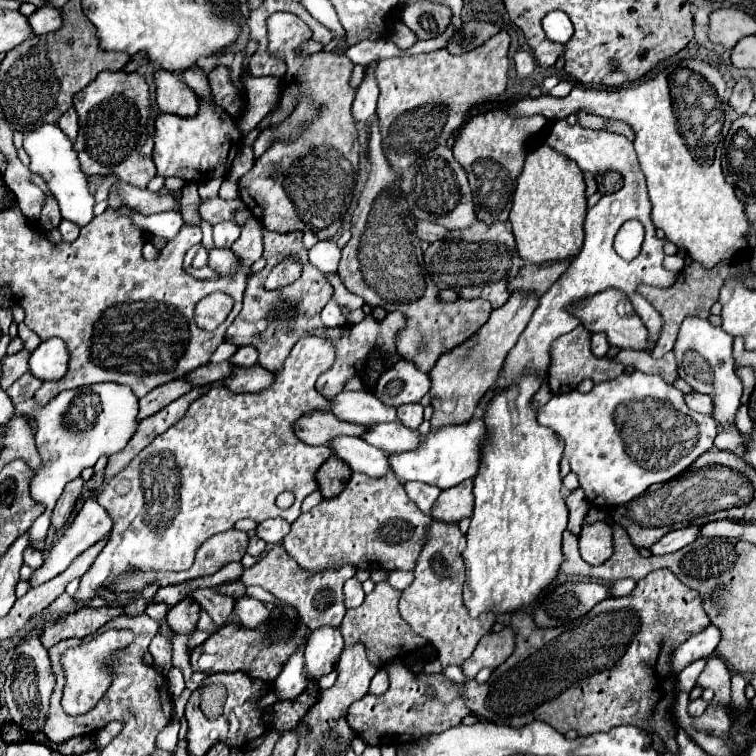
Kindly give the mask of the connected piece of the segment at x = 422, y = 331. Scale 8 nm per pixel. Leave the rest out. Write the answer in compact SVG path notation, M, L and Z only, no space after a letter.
M378 117L372 119L370 123L370 137L368 137L368 163L370 163L370 173L368 181L362 189L362 195L358 199L358 207L354 211L354 221L352 221L352 237L350 241L342 247L342 257L338 263L338 277L342 279L344 287L362 297L368 305L380 305L388 313L390 311L400 311L406 315L406 325L398 331L396 335L396 349L398 353L412 361L420 371L430 371L438 357L456 345L464 343L470 335L474 335L490 317L492 305L484 299L456 299L452 303L440 303L436 299L438 287L432 283L432 279L426 275L424 263L422 263L422 247L420 239L414 235L416 219L410 215L410 209L406 205L406 195L402 195L400 181L402 175L390 167L382 143L380 143L380 127L378 127Z

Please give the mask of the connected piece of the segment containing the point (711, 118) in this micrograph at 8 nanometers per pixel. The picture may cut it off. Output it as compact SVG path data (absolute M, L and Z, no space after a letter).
M688 59L688 65L678 67L672 75L664 69L656 75L646 75L632 87L574 87L570 95L562 99L550 95L536 99L522 97L510 111L514 111L514 115L540 113L550 121L566 119L576 111L626 121L636 135L634 149L646 177L654 225L666 233L668 241L686 249L694 261L700 261L704 267L714 267L722 259L732 259L748 247L744 241L748 231L744 205L726 183L720 167L722 141L730 123L736 119L724 95L726 81L718 67L702 59Z

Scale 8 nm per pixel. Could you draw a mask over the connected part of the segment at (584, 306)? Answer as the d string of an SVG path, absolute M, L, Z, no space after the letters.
M606 289L606 291L598 293L598 295L594 295L594 297L584 299L578 307L574 307L570 311L582 321L582 325L588 331L606 333L608 335L608 343L612 347L618 347L618 349L646 349L650 345L650 335L646 331L646 325L636 315L636 311L632 309L630 301L626 299L626 295L622 291Z

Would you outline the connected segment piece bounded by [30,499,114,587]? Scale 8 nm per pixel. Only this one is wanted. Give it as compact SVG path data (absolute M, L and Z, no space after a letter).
M88 499L88 501L82 505L82 509L78 511L76 519L64 529L62 537L48 549L48 553L46 553L46 557L44 557L44 565L34 571L34 575L32 575L32 579L30 579L30 585L32 585L32 587L38 587L38 585L50 581L52 577L60 575L62 571L66 571L66 567L68 567L80 553L84 553L84 551L86 551L88 547L92 547L94 543L98 543L98 541L102 541L102 539L108 539L110 533L112 533L112 527L114 527L114 519L110 517L110 513L108 513L106 509L102 509L102 505L96 503L96 499Z

